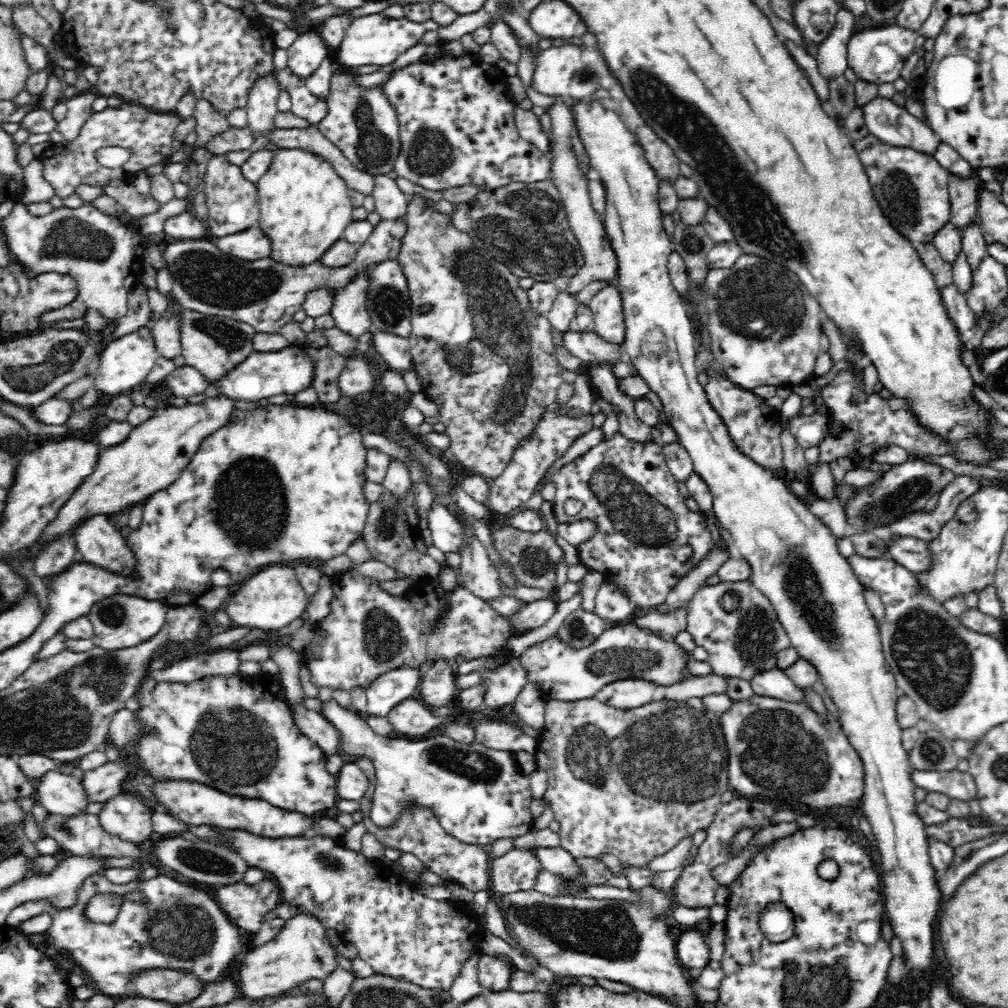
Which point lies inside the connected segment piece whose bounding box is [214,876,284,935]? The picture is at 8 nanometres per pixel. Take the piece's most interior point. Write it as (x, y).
(246, 905)

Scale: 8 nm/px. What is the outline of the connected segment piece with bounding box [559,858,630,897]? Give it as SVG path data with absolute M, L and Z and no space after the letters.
M575 859L575 865L579 868L576 881L559 875L559 879L565 882L560 895L582 897L590 886L615 886L620 890L630 888L630 881L625 876L620 878L612 874L601 859Z

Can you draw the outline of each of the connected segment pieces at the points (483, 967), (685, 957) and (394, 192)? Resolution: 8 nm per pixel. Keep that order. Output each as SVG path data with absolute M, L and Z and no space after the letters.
M480 955L476 972L478 984L488 991L510 990L513 965L496 956Z
M688 928L678 935L676 952L679 962L689 969L708 966L709 946L705 935L696 928Z
M388 174L373 176L375 185L372 196L375 200L375 211L380 214L382 220L392 220L407 214L406 196L396 185L396 179Z

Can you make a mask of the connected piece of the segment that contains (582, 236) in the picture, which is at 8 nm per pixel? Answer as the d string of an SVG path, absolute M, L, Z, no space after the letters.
M564 104L553 106L549 110L546 110L546 112L552 115L553 124L550 129L550 135L551 140L553 140L553 148L555 148L552 152L553 171L550 173L559 176L552 181L556 183L556 188L560 191L562 203L564 203L568 214L571 232L576 235L576 240L580 243L580 249L582 249L582 255L584 255L584 266L571 277L569 287L567 288L567 292L577 299L578 294L582 292L582 289L589 282L597 281L598 279L614 282L617 273L617 262L609 238L606 237L606 230L600 224L600 220L596 218L597 212L594 211L591 205L587 179L583 178L574 148L572 148L570 138L570 131L572 130L571 114Z

